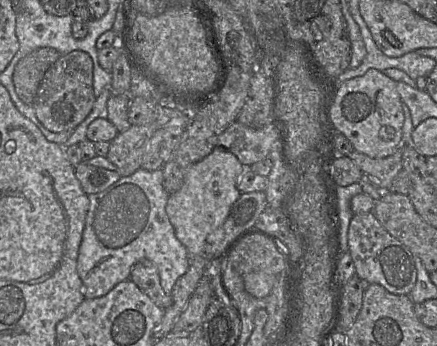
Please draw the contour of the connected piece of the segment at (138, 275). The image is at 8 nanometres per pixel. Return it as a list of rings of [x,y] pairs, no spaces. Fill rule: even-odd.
[[[151,260],[138,261],[132,267],[129,279],[159,308],[164,310],[171,306],[172,297],[161,287],[158,269]]]

